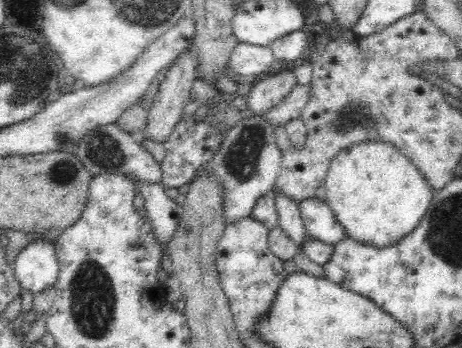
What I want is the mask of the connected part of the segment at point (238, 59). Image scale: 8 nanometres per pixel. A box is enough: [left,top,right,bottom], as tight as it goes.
[228,43,274,78]

